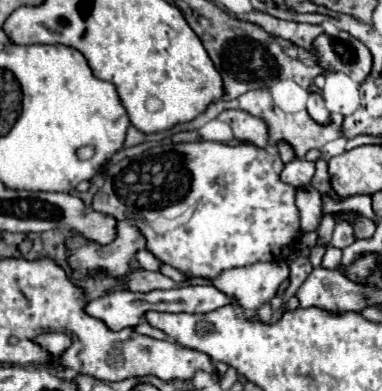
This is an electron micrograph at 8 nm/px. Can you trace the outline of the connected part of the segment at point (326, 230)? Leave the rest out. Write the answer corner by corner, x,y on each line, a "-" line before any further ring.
327,214
324,215
319,228
318,238
317,238
317,245
326,246
330,244
330,240
334,231
334,227
336,224
336,220
334,219
334,214

